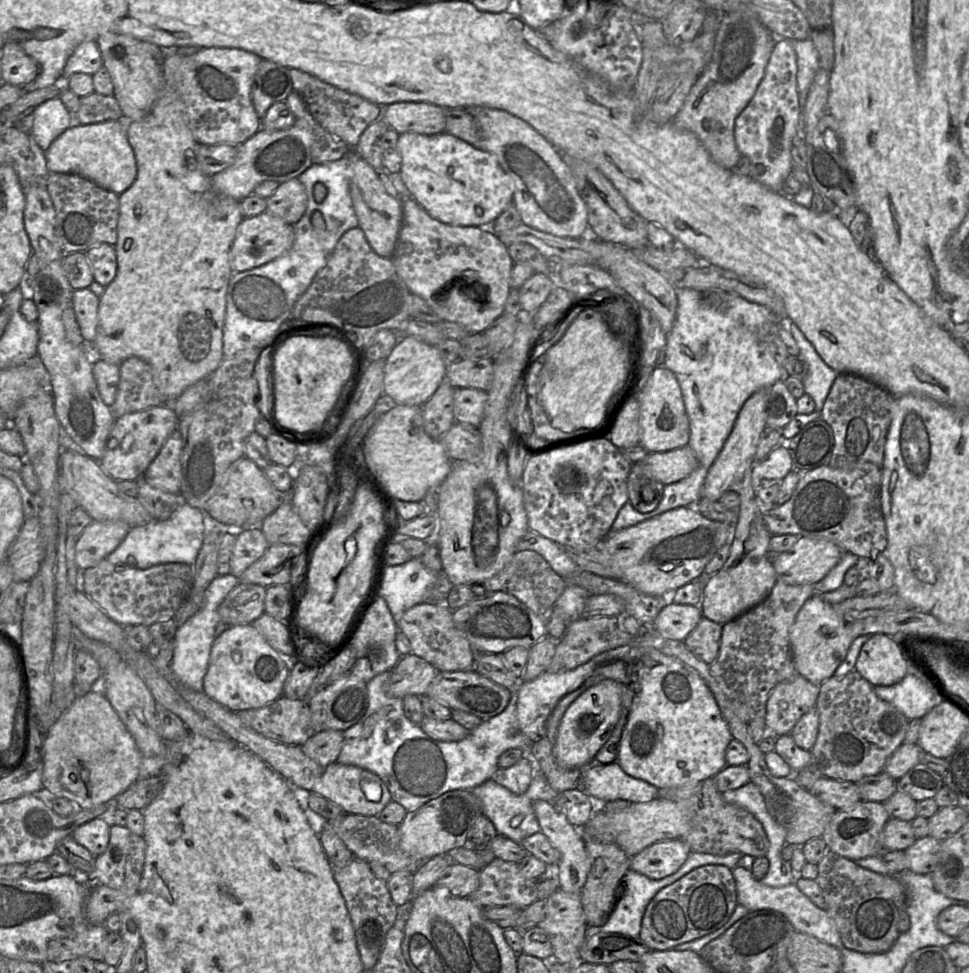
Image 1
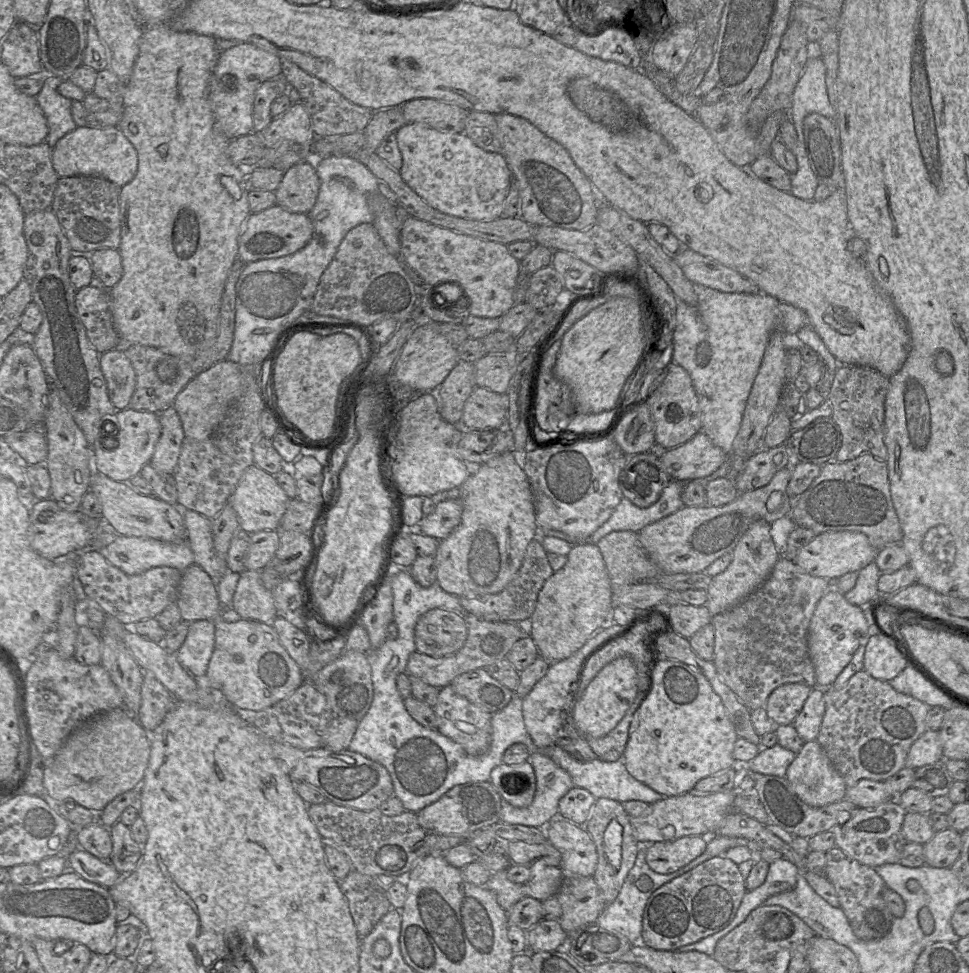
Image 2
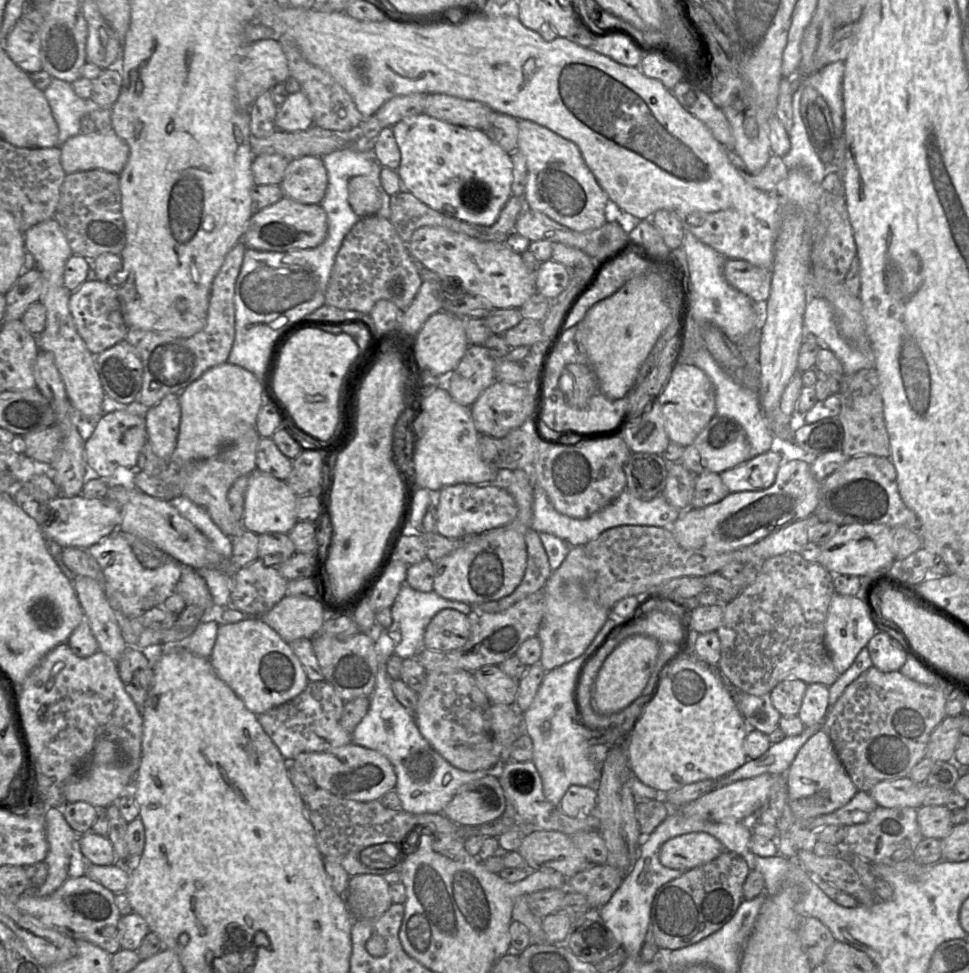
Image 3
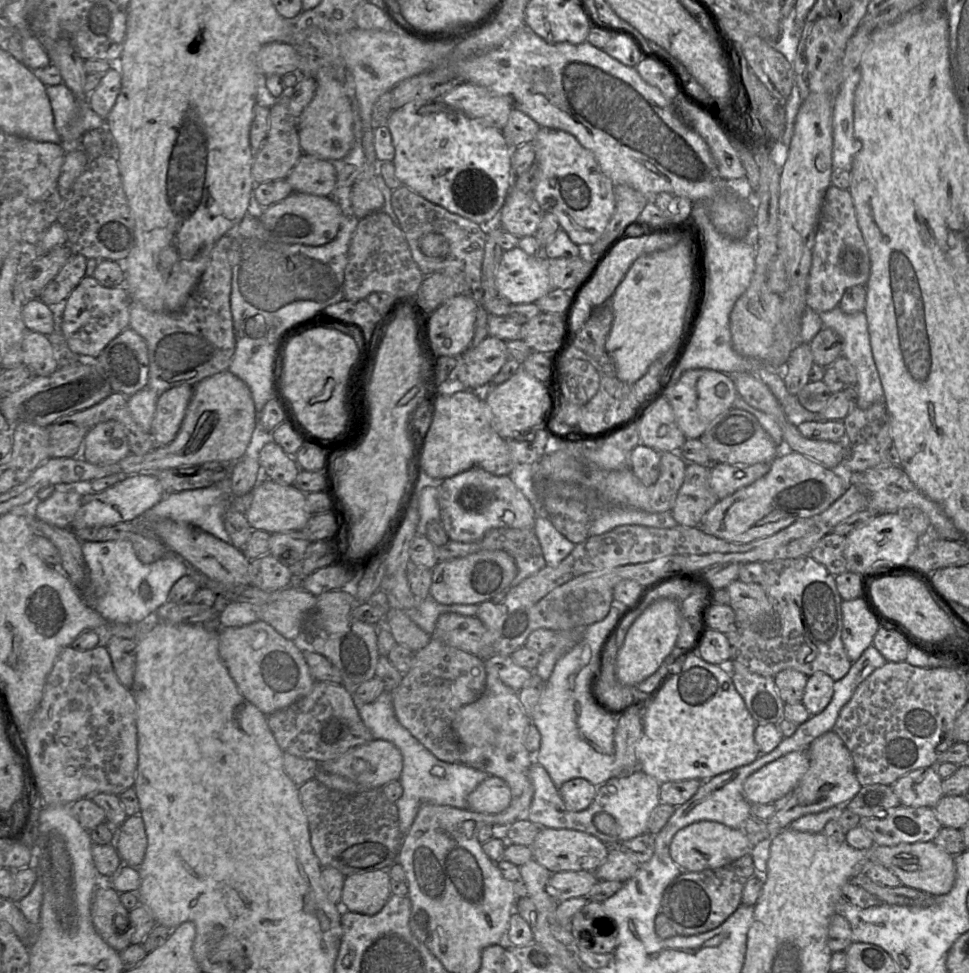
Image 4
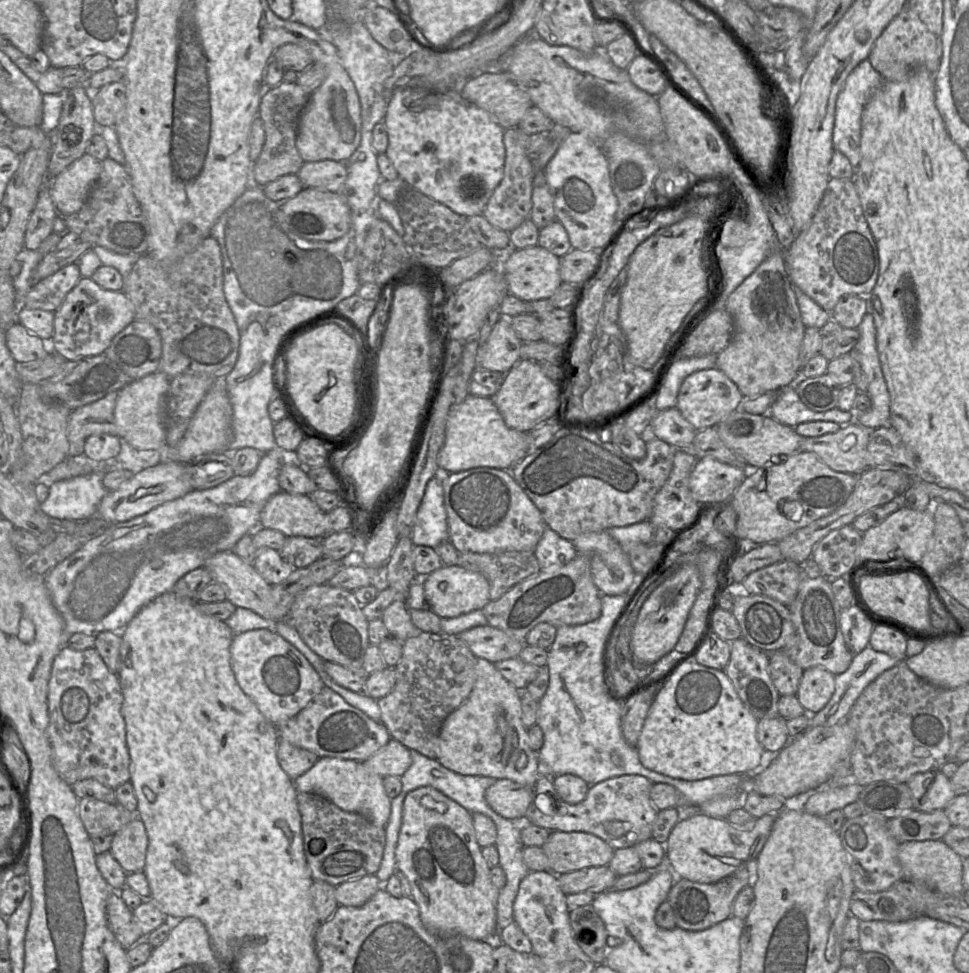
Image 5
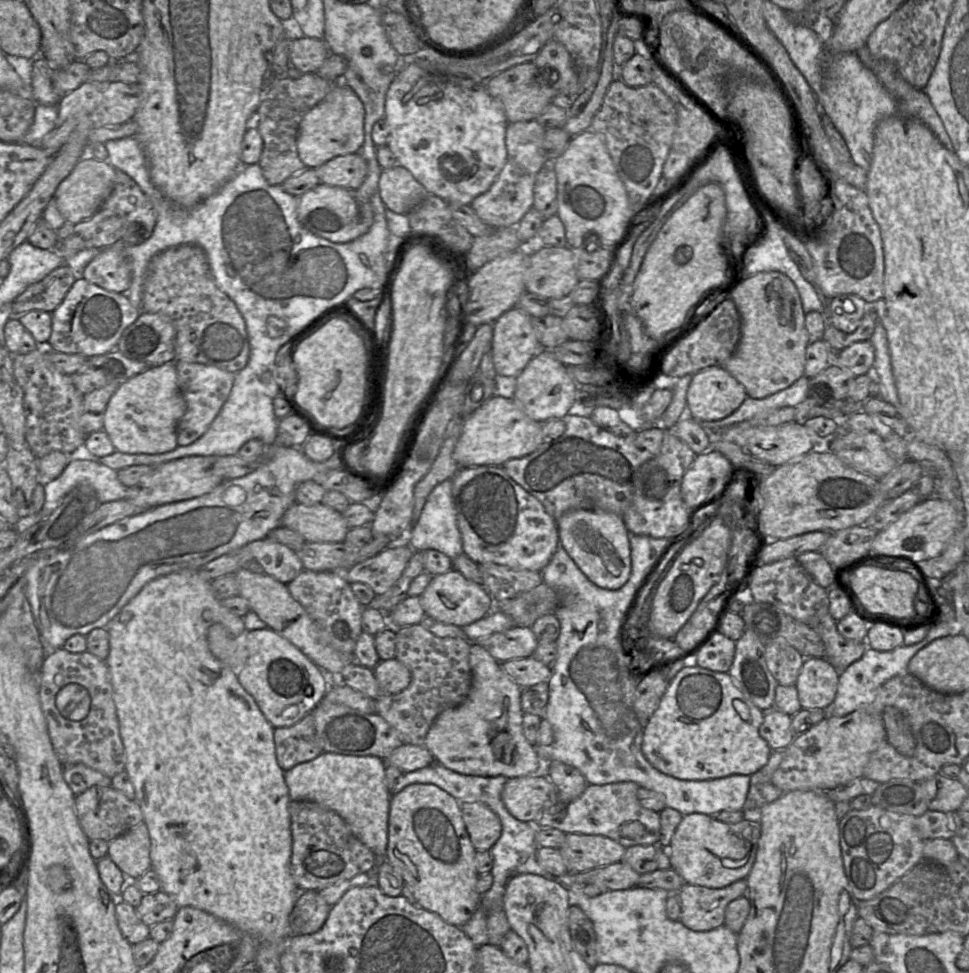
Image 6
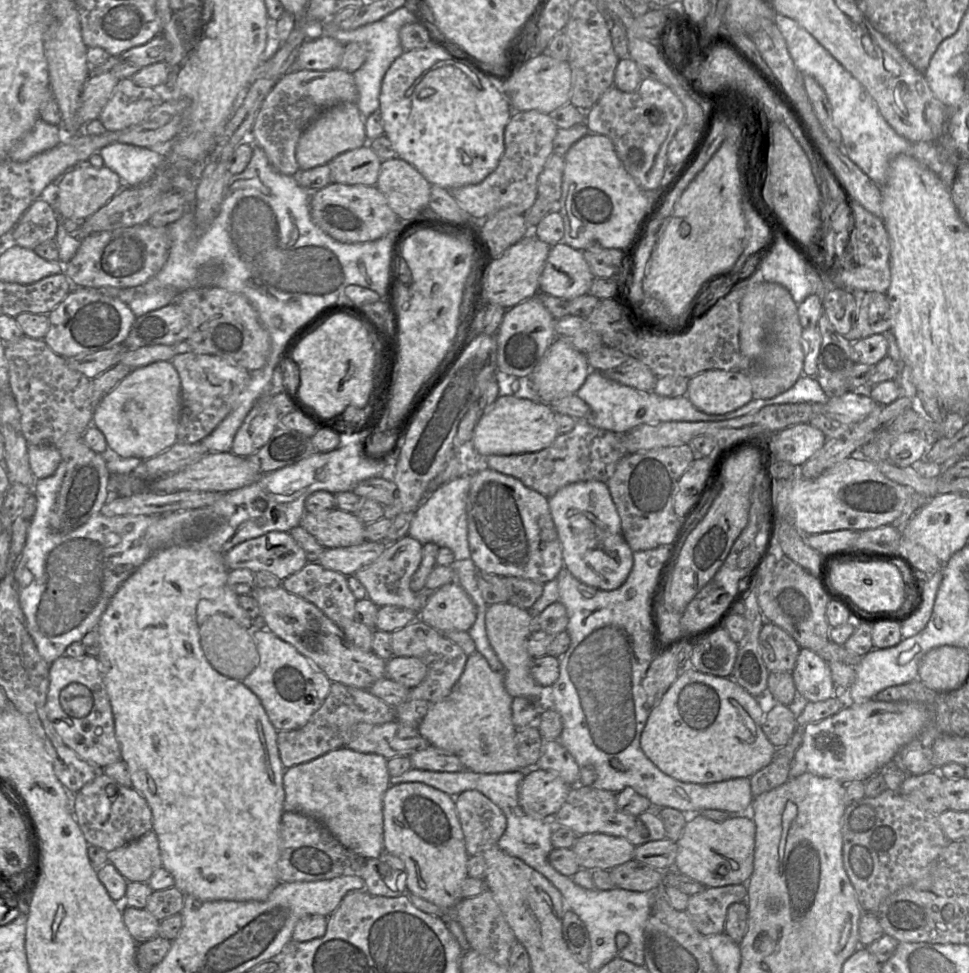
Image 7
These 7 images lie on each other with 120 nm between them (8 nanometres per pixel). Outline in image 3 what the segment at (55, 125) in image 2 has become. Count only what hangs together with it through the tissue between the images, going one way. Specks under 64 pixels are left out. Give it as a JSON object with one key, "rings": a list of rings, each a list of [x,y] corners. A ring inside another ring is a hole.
{"rings":[[[52,78],[44,95],[58,126],[57,147],[60,147],[70,137],[80,133],[81,119],[89,115],[91,101],[79,97],[70,83],[57,78]]]}

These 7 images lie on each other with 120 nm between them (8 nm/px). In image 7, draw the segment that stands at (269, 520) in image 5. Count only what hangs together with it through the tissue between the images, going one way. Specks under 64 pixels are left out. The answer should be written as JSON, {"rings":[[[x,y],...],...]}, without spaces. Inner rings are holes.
{"rings":[[[338,508],[319,513],[305,512],[300,526],[324,548],[349,547],[365,540],[365,524],[355,515]]]}

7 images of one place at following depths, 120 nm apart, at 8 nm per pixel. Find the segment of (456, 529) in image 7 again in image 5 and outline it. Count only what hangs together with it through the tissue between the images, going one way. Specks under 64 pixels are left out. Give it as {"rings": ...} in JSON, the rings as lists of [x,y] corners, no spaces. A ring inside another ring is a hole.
{"rings":[[[442,474],[435,476],[427,484],[411,533],[411,540],[415,546],[431,548],[449,540]]]}

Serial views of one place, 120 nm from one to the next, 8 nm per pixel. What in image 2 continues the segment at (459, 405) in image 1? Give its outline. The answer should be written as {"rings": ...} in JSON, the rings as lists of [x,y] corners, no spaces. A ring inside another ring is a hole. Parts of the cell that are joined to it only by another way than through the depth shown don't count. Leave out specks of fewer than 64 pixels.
{"rings":[[[476,387],[464,404],[459,426],[464,429],[498,429],[507,423],[507,394]]]}

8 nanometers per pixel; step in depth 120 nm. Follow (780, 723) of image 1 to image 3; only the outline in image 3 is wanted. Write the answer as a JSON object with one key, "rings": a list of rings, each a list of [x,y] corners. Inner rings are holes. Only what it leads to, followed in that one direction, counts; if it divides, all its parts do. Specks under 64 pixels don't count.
{"rings":[[[786,679],[775,686],[770,696],[773,706],[781,716],[798,715],[807,685],[799,679]]]}

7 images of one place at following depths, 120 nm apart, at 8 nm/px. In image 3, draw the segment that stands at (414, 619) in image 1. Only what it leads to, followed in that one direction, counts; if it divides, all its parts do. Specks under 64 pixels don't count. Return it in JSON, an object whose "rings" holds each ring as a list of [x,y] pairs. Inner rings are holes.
{"rings":[[[443,609],[427,625],[423,645],[433,651],[452,651],[461,648],[469,636],[468,616],[455,609]]]}

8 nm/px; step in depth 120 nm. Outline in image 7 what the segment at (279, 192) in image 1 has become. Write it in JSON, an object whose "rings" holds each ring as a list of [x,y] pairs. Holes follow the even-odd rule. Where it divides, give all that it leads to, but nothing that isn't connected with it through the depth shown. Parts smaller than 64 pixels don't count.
{"rings":[[[368,141],[368,145],[346,151],[328,163],[330,167],[332,183],[364,186],[376,185],[382,161],[372,150],[369,144],[370,141]]]}

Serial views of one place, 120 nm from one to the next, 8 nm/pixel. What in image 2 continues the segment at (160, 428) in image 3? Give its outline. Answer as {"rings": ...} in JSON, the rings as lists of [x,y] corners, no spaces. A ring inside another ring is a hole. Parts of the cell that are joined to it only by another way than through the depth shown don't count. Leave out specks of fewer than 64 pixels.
{"rings":[[[173,406],[157,414],[161,424],[161,434],[150,463],[159,473],[174,475],[186,438],[182,422]]]}

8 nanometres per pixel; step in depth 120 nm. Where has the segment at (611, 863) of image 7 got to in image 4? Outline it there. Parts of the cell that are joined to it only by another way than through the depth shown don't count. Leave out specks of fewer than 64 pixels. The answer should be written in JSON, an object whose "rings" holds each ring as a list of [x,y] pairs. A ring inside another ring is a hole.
{"rings":[[[541,828],[530,846],[533,860],[551,873],[564,871],[595,871],[607,858],[609,847],[597,837],[569,829]]]}

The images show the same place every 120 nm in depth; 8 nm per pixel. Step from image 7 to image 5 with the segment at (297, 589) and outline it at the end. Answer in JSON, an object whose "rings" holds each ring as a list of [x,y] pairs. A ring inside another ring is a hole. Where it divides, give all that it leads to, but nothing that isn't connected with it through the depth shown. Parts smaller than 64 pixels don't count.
{"rings":[[[328,583],[313,585],[299,592],[289,610],[287,621],[308,647],[324,661],[334,662],[352,671],[362,671],[368,639],[368,620],[354,592]]]}

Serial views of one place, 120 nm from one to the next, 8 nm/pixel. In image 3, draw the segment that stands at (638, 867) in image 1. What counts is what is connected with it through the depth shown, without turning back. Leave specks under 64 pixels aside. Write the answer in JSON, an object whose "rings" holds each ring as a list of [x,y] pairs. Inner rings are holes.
{"rings":[[[692,832],[666,841],[660,850],[660,863],[674,870],[691,870],[725,851],[719,840],[705,832]]]}

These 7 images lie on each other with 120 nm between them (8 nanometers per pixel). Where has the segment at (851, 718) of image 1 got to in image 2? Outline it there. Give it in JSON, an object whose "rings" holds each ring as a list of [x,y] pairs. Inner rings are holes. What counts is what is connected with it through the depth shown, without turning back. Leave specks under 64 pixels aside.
{"rings":[[[864,670],[854,674],[840,689],[822,689],[826,710],[816,741],[847,787],[862,779],[885,781],[905,767],[911,745],[927,730],[926,716],[932,706],[896,691],[888,681],[875,679]]]}

